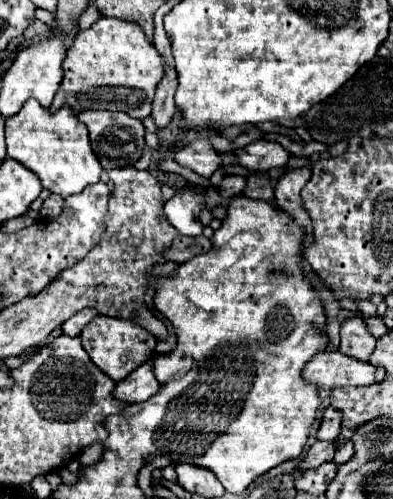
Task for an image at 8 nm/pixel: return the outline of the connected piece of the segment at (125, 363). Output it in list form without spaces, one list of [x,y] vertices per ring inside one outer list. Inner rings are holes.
[[[95,316],[83,328],[81,340],[83,340],[83,348],[91,356],[91,360],[115,382],[123,380],[137,366],[141,366],[155,352],[155,346],[157,346],[157,338],[151,332],[143,330],[141,326],[137,326],[133,322],[119,320],[119,318],[109,318],[109,316]]]

